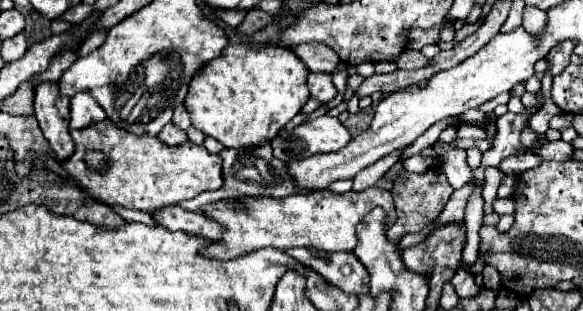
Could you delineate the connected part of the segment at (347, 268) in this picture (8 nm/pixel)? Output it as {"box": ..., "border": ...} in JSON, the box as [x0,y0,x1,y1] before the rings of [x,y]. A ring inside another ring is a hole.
{"box":[286,249,368,295],"border":[[[290,249],[286,251],[296,261],[308,267],[316,267],[316,271],[334,287],[342,289],[348,295],[366,295],[368,293],[368,271],[352,253],[336,253],[328,255],[328,261],[314,257],[308,249]]]}

